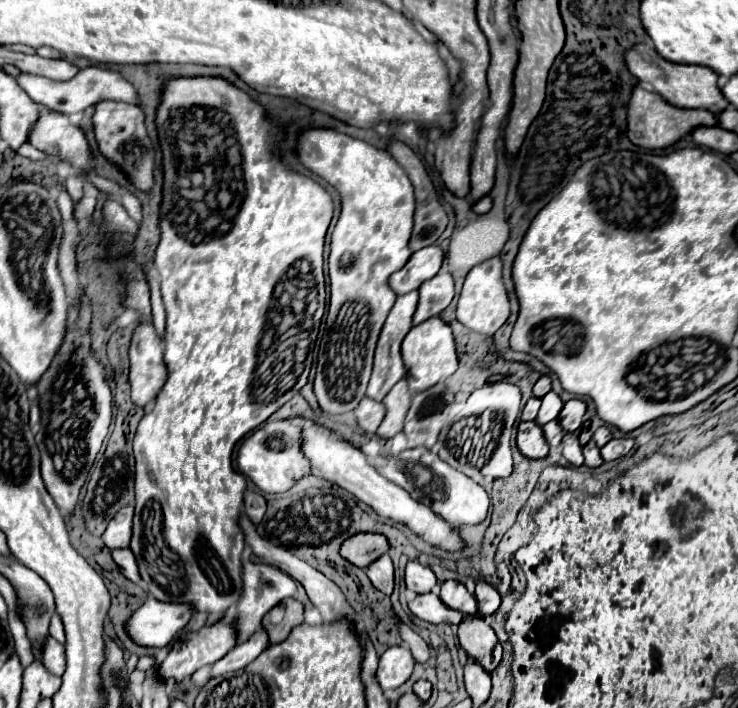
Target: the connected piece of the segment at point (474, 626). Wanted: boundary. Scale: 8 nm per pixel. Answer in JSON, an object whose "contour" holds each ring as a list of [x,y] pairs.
{"contour":[[[465,616],[457,630],[461,648],[479,660],[479,664],[487,670],[495,670],[501,662],[503,646],[495,636],[495,630],[485,622],[485,616]]]}

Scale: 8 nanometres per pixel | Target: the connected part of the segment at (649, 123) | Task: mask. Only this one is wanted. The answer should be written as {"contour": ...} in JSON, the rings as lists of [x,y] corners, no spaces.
{"contour":[[[643,86],[633,88],[631,104],[629,104],[629,116],[627,116],[627,138],[647,150],[665,150],[673,146],[677,140],[681,140],[685,134],[693,132],[697,126],[717,126],[717,116],[707,110],[683,110],[667,104],[657,92],[645,90]]]}

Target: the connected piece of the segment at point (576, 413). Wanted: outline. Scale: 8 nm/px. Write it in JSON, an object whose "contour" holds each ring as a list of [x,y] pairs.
{"contour":[[[569,400],[565,406],[563,406],[563,410],[561,410],[561,414],[559,414],[559,424],[561,424],[561,428],[565,430],[565,432],[575,432],[581,424],[583,424],[583,414],[585,414],[585,410],[587,410],[587,406],[585,406],[585,402],[581,402],[581,400]]]}

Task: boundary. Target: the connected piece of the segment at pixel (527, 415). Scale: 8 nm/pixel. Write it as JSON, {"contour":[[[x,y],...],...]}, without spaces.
{"contour":[[[531,396],[531,398],[527,400],[523,412],[521,412],[521,420],[535,420],[535,416],[537,416],[537,412],[539,412],[539,406],[541,406],[541,400],[535,398],[535,396]]]}

